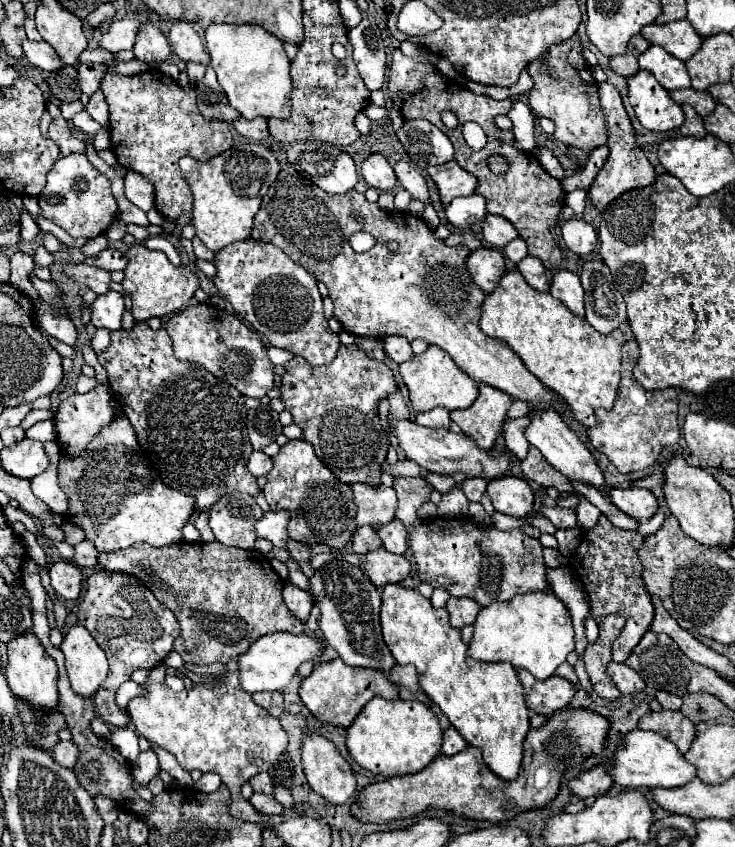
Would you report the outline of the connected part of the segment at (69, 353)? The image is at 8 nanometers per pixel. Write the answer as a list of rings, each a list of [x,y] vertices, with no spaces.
[[[46,335],[48,339],[50,339],[50,343],[56,347],[56,351],[62,355],[62,357],[70,357],[70,359],[74,359],[76,357],[76,347],[70,347],[70,345],[66,345],[66,343],[62,343],[62,341],[56,341],[54,337],[50,337],[50,335]]]

